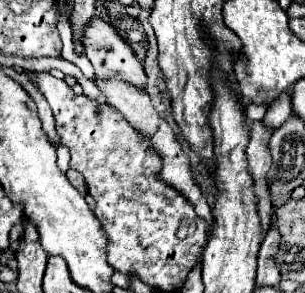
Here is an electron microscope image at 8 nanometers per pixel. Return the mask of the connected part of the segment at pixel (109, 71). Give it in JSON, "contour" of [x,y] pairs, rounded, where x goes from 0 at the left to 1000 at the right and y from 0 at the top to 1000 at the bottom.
{"contour":[[[305,58],[305,72],[279,85],[266,140],[318,263],[397,263],[449,304],[475,304],[482,256],[469,222],[370,85]]]}

